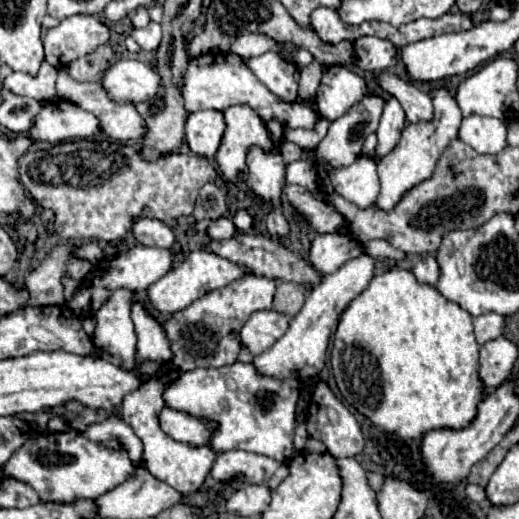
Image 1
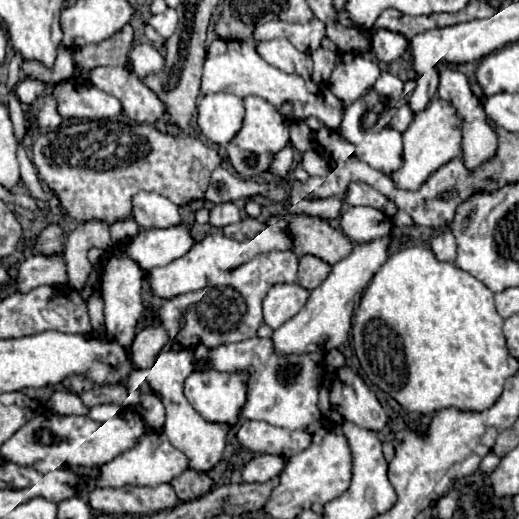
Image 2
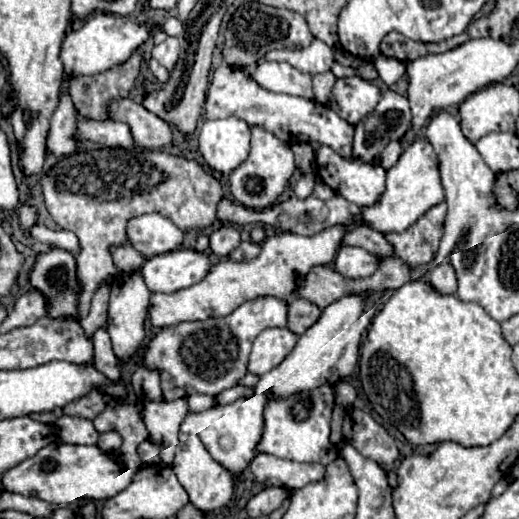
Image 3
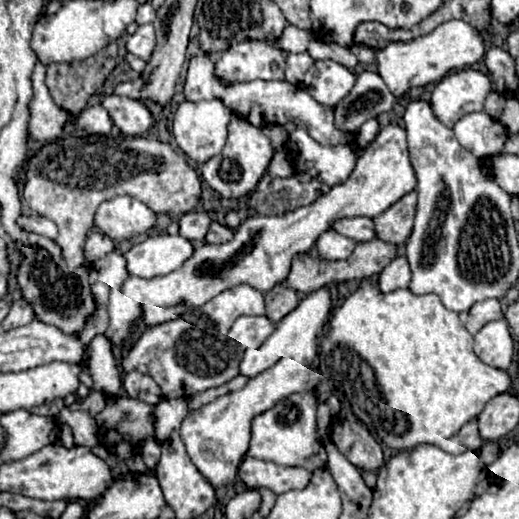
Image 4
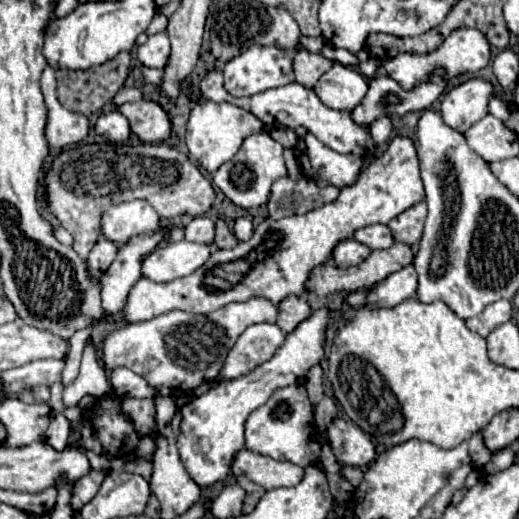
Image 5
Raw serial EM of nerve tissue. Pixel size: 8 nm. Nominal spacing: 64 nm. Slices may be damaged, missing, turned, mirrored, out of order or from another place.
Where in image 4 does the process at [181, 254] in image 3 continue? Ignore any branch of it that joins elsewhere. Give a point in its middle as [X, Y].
[157, 256]

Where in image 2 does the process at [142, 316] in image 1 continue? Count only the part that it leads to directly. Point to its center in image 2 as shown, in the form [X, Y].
[153, 337]

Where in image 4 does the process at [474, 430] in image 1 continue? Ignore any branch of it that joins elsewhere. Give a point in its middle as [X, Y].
[418, 492]

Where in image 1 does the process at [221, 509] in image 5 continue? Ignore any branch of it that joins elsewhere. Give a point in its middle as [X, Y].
[252, 501]

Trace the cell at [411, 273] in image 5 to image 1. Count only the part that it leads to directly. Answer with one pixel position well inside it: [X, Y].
[427, 271]

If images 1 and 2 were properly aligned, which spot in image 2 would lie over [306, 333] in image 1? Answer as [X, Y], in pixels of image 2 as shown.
[329, 304]

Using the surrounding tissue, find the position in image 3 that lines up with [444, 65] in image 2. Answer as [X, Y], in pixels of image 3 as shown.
[430, 103]

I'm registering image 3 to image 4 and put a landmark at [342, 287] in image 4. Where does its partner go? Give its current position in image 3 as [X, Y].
[366, 304]

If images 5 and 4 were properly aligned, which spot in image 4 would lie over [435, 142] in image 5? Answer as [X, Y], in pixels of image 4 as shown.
[424, 137]

